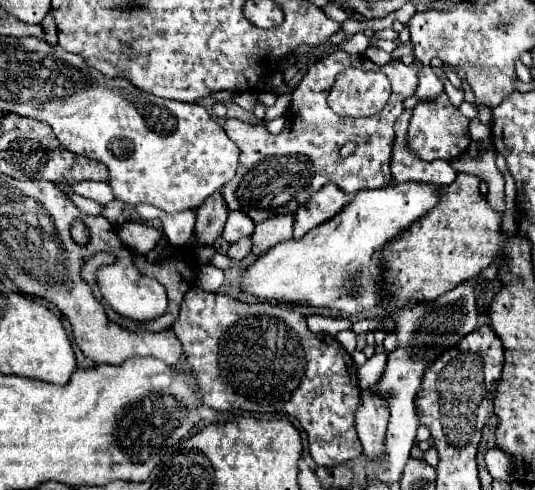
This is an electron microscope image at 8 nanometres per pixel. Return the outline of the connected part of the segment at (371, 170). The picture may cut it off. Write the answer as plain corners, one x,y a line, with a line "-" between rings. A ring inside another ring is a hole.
333,52
311,64
307,74
295,88
293,98
297,100
291,102
291,108
287,110
287,122
281,134
271,136
267,130
261,130
261,124
251,126
241,120
225,120
223,128
227,136
241,148
237,174
221,190
229,210
243,210
253,222
263,222
277,214
293,214
313,192
329,182
337,184
345,194
355,194
363,188
387,186
391,182
389,160
391,144
395,138
393,124
403,112
403,100
415,94
419,70
421,62
403,64
401,60
393,60
381,68
363,54
-
355,66
363,70
383,70
385,76
391,80
391,98
377,116
341,118
327,104
327,94
337,74
341,74
345,68
-
347,142
353,142
355,150
343,156
341,150

